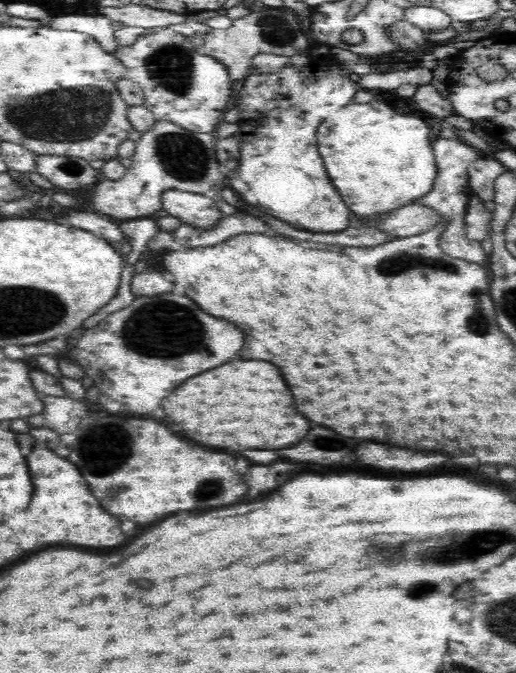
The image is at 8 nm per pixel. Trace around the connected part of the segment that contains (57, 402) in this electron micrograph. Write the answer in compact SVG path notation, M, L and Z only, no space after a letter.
M40 394L38 398L44 404L44 412L38 416L26 418L26 422L30 426L46 426L60 434L74 432L82 420L82 416L88 412L88 408L82 402L76 402L68 396L52 398L52 396Z

